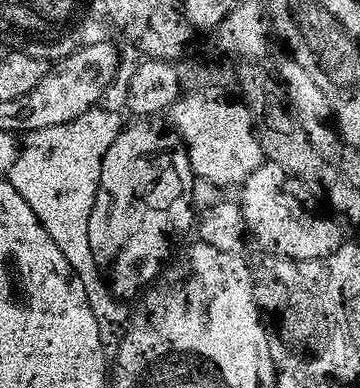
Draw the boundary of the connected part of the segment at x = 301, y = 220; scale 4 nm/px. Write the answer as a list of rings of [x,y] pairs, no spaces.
[[[270,163],[258,165],[238,186],[237,193],[237,204],[250,240],[252,237],[261,248],[268,249],[268,254],[304,261],[329,255],[341,243],[340,226],[316,204],[304,185],[281,171],[281,167]]]

